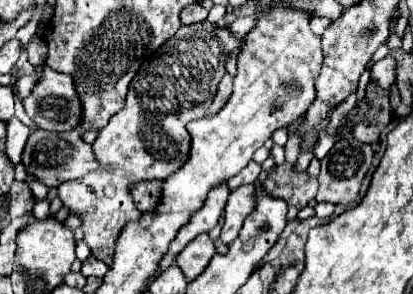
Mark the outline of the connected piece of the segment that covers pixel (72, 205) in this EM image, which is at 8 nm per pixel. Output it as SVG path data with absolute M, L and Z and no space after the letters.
M203 21L181 27L175 37L163 43L163 47L139 67L131 81L125 107L99 129L93 143L99 169L81 179L67 181L57 189L63 207L81 219L83 241L89 245L93 257L111 265L119 229L123 229L127 221L139 219L141 211L131 199L129 185L163 179L185 163L191 143L185 125L207 113L219 77L225 75L225 61L229 53L239 47L241 39L235 39L227 27L221 29Z

